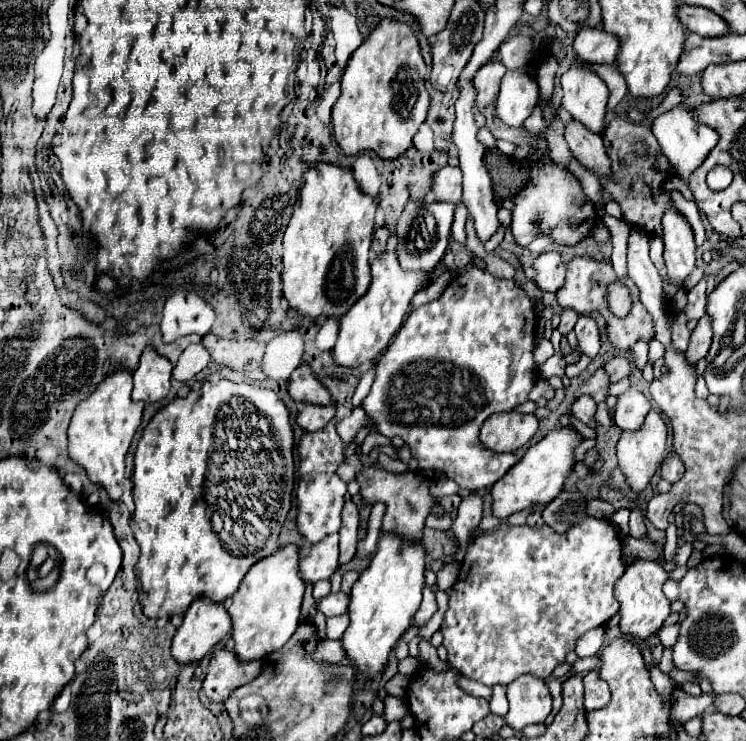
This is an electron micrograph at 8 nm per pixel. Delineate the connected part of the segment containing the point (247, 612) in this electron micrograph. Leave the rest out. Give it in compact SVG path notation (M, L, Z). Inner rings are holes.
M294 545L278 549L272 557L258 561L248 571L232 597L228 613L232 617L234 653L242 663L258 661L272 651L278 651L294 635L304 597L304 583L298 577L298 559L298 549Z

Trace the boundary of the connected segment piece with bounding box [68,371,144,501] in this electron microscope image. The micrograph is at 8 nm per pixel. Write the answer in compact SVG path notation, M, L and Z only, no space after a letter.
M118 371L100 383L100 387L76 407L70 429L68 429L68 455L74 463L86 469L88 479L110 495L110 499L118 501L122 497L122 481L124 481L124 457L130 449L132 437L142 421L144 403L132 403L132 375L126 371Z

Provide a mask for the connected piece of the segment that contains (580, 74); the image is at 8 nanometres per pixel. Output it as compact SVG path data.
M574 65L566 75L562 75L562 89L562 107L572 115L572 119L600 135L604 131L608 103L606 83L594 71Z

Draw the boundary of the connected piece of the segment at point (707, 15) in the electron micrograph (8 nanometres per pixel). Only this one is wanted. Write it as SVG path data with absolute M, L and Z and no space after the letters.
M680 5L676 15L678 15L680 23L692 33L700 33L700 35L708 35L708 37L728 33L728 25L724 23L724 19L720 19L718 15L714 15L712 11L708 11L704 7Z

